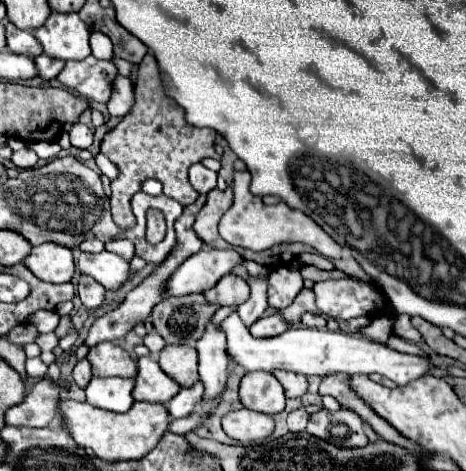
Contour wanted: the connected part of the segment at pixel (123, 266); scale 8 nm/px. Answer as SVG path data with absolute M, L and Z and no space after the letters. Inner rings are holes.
M107 250L101 254L79 252L79 270L93 276L107 290L117 290L125 280L131 278L129 262Z

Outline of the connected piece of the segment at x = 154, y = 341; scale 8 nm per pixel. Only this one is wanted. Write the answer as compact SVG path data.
M151 332L151 334L147 334L145 336L145 340L143 340L143 344L153 352L153 354L157 354L157 352L161 352L163 350L163 346L165 346L165 342L161 340L161 336L157 334L157 332Z

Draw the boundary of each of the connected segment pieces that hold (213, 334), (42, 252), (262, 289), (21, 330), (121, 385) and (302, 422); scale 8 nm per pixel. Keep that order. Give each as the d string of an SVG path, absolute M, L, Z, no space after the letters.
M207 324L207 330L201 340L195 344L199 352L199 376L205 386L203 400L217 400L227 386L227 352L225 352L225 334L215 324Z
M41 244L31 250L23 264L43 282L63 284L73 278L73 256L71 250L61 244Z
M249 276L247 284L251 288L251 296L237 308L237 312L245 326L251 326L267 310L267 276Z
M19 324L17 328L11 328L11 332L5 334L5 336L1 336L1 338L9 340L9 342L15 344L15 346L25 346L25 344L29 344L29 342L35 342L37 336L39 336L37 330L27 330L27 324L25 324L25 326Z
M91 378L85 388L87 402L103 410L127 412L135 402L131 396L133 384L131 378Z
M297 408L297 410L289 412L289 416L287 416L287 424L289 424L289 430L291 432L305 430L307 422L309 422L309 414L305 412L305 408Z

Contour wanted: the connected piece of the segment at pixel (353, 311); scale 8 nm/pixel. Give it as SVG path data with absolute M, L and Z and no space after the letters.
M345 276L341 280L323 280L313 286L315 304L319 312L331 318L377 318L385 310L385 296L373 282Z

